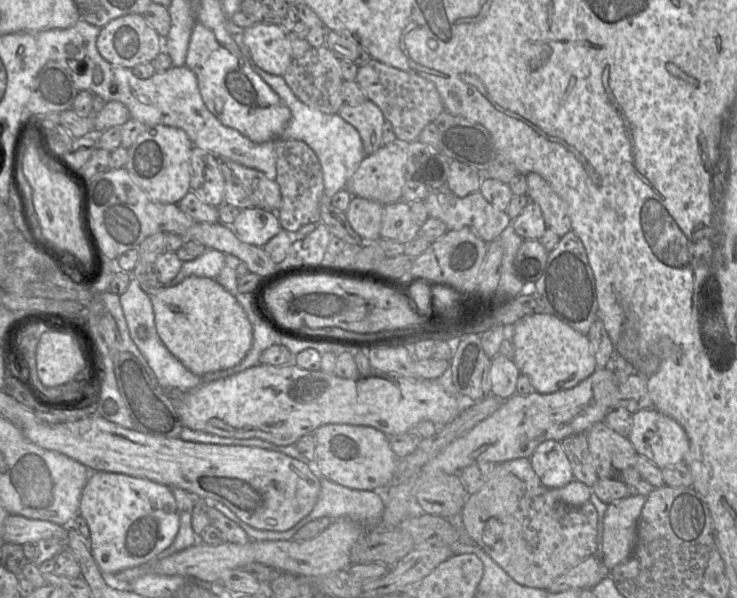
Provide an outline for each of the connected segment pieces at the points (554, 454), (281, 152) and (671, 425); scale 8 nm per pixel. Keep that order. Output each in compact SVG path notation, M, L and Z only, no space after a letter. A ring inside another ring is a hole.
M559 441L541 443L529 458L541 484L549 489L562 488L573 479L570 462Z
M277 139L276 182L281 191L281 205L277 211L282 229L295 233L309 223L321 222L319 201L324 194L322 168L314 151L303 141Z
M652 407L632 414L628 439L638 455L646 457L660 469L683 462L690 446L684 428Z

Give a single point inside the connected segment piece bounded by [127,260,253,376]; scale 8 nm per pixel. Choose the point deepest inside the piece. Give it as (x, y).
(200, 323)

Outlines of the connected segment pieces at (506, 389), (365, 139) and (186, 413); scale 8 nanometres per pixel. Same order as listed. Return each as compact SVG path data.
M500 354L493 357L489 370L491 394L501 400L507 400L516 394L516 384L520 374L512 360Z
M370 100L358 106L344 103L338 114L358 131L366 155L373 154L383 145L382 127L385 118L375 103Z
M259 363L230 377L212 381L185 393L183 401L178 403L178 414L183 427L227 438L257 438L278 446L294 444L304 435L313 433L327 424L368 426L387 436L398 435L413 430L422 421L431 421L437 426L443 426L463 409L463 398L459 401L456 397L448 395L436 380L381 373L372 368L370 374L359 375L355 379L343 379L321 370L301 369L294 363L283 366Z

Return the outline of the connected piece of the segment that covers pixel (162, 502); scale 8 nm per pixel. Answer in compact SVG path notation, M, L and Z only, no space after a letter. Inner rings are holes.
M92 471L89 475L80 497L79 514L83 516L90 530L89 547L99 568L108 576L134 566L154 560L159 553L166 549L174 540L179 529L179 515L176 501L171 488L167 485L154 482L147 478L137 478L121 473L107 471Z

